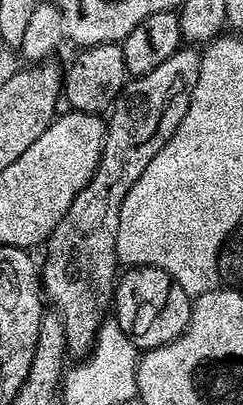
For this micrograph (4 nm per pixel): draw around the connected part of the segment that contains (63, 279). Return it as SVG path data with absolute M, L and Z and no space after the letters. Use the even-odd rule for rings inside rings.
M179 48L175 54L168 56L168 60L164 60L164 64L152 68L152 72L137 75L133 80L127 81L122 95L110 107L105 119L106 139L92 180L88 180L76 200L72 200L68 212L64 212L60 224L56 224L44 243L46 259L40 262L40 281L49 305L51 302L54 305L51 307L62 318L66 348L73 357L76 355L76 358L80 358L89 353L98 328L107 317L114 300L114 287L120 274L116 232L120 232L120 208L124 204L124 196L132 192L132 184L136 184L136 180L144 176L144 168L152 164L152 156L156 156L156 152L160 152L160 148L168 144L180 120L184 120L184 112L188 112L188 104L192 100L192 88L196 88L196 80L200 80L199 51L194 48Z

